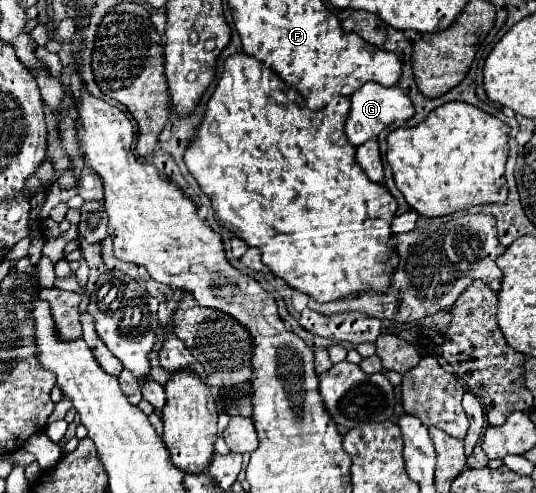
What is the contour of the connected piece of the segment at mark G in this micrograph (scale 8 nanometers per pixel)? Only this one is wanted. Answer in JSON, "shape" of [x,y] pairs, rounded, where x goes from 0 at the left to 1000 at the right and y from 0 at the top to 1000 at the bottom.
{"shape":[[[688,166],[688,170],[674,174],[670,183],[662,183],[662,187],[655,191],[655,223],[651,223],[651,235],[647,235],[647,247],[644,247],[647,284],[651,284],[659,296],[674,296],[674,292],[681,292],[685,284],[703,280],[707,268],[711,268],[715,260],[722,260],[726,252],[733,252],[733,247],[756,247],[756,243],[763,243],[771,231],[774,231],[774,223],[771,223],[771,215],[767,215],[767,203],[763,203],[763,195],[759,195],[744,174],[718,178],[718,174],[711,174],[711,170]]]}

